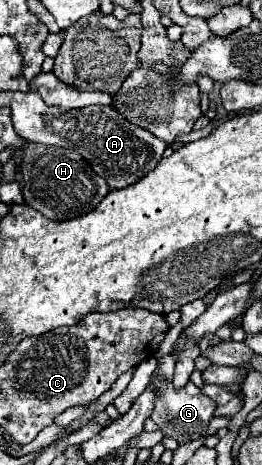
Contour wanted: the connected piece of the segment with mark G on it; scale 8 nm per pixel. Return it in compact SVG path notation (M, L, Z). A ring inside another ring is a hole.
M153 373L151 375L151 383L153 383L155 393L157 393L155 407L151 411L151 419L157 423L157 427L163 431L163 435L175 439L177 443L187 443L187 441L199 439L203 435L203 431L207 429L211 417L213 417L215 401L211 401L209 397L205 397L201 393L201 389L195 387L191 381L185 387L175 389L173 381L163 379L157 373Z

